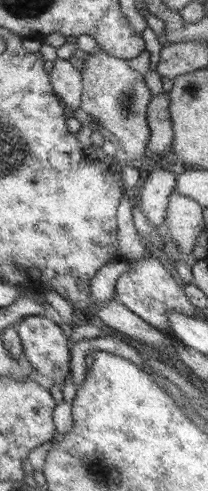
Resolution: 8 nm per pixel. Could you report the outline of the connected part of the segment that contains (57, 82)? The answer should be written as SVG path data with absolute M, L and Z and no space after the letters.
M57 59L54 61L53 70L49 73L50 83L55 94L68 110L66 120L69 133L77 134L81 130L81 124L74 117L75 110L80 108L82 97L82 74L69 63L67 59Z

